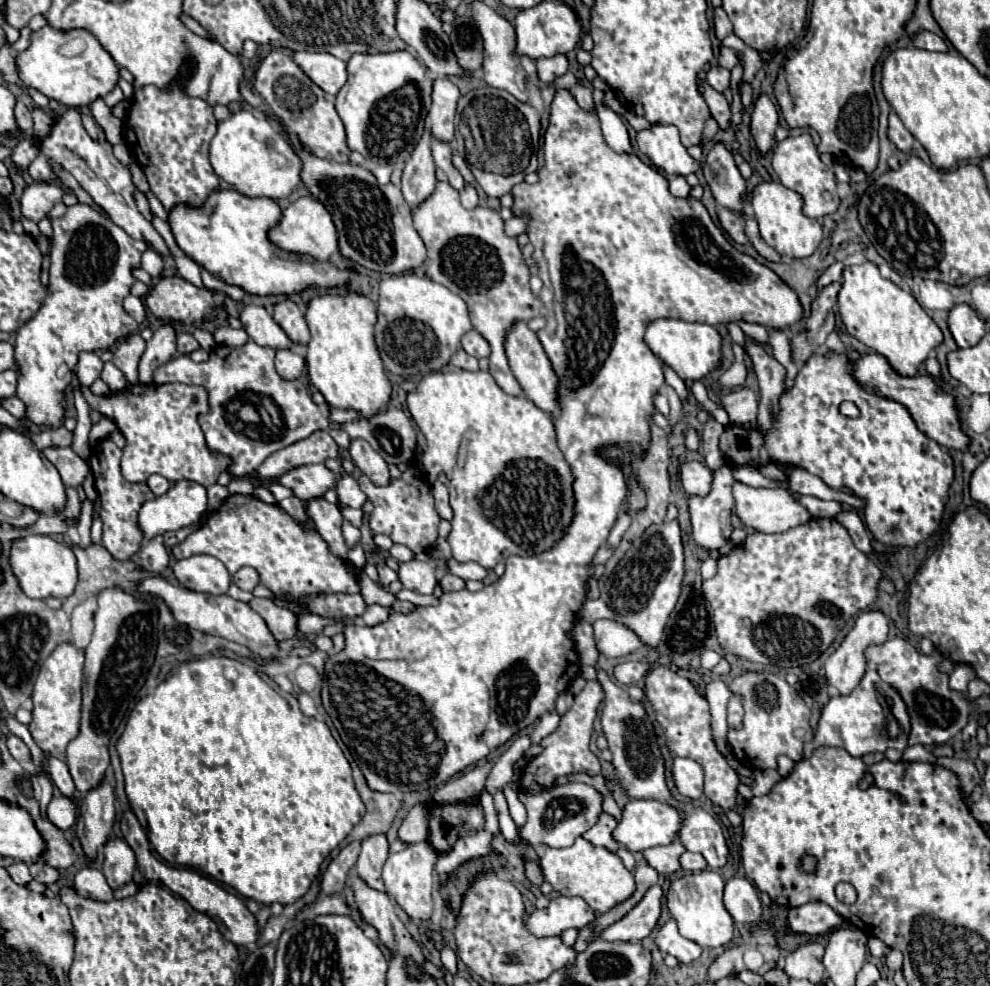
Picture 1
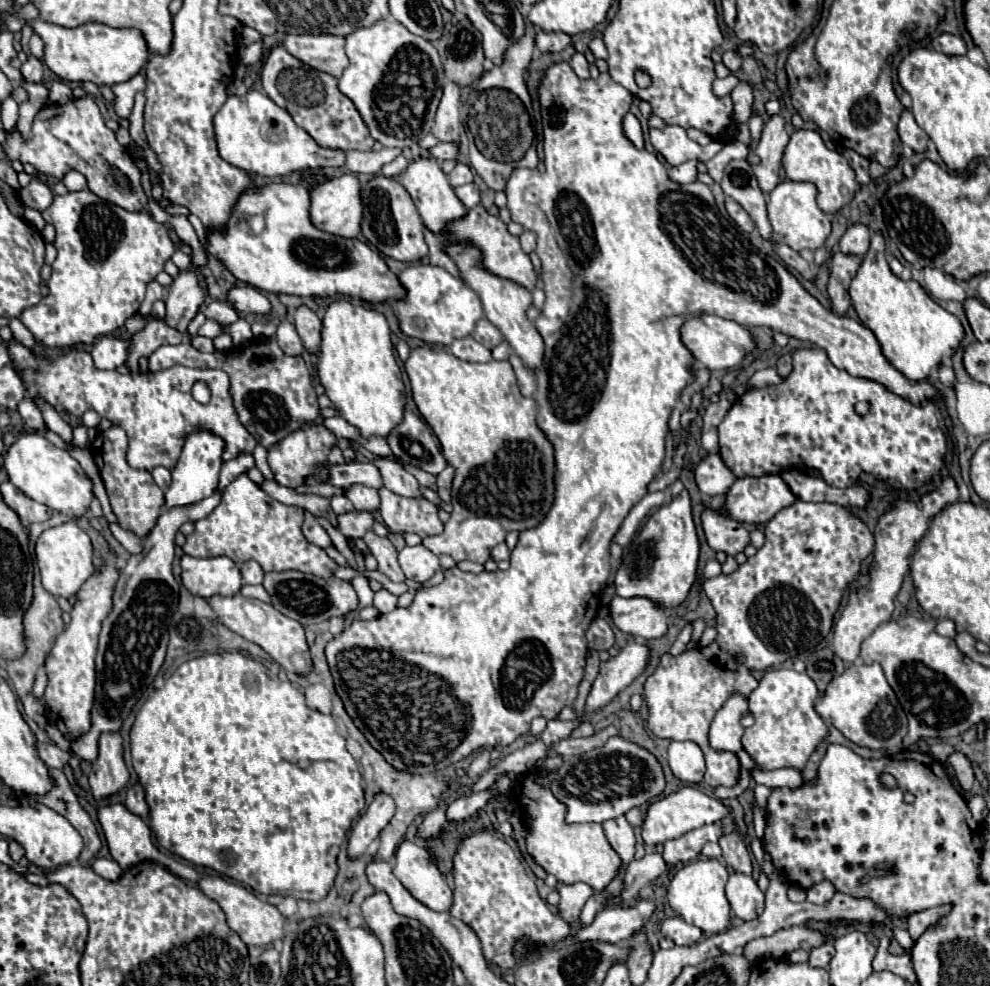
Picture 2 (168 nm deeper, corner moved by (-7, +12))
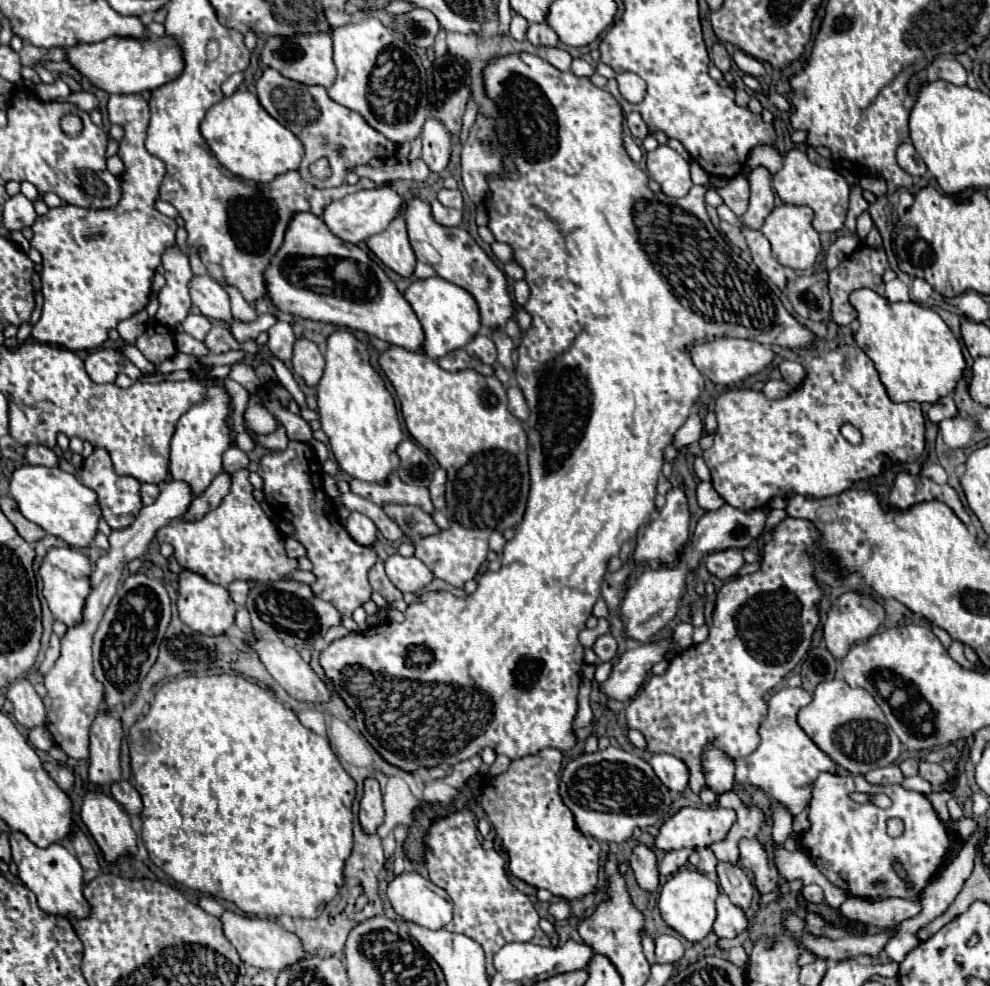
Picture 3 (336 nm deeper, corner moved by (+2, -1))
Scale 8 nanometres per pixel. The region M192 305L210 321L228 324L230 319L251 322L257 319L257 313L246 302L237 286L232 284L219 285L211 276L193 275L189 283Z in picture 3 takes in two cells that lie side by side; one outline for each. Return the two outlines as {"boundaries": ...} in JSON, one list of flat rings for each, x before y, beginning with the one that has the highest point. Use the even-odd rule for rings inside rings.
{"boundaries":[[[193,275,189,283,192,305,210,321,228,324,232,319,229,294,211,276]],[[222,284,222,287,229,294,233,319,242,320,242,322,251,322,257,319,256,310,252,308,250,303,246,302,237,286]]]}

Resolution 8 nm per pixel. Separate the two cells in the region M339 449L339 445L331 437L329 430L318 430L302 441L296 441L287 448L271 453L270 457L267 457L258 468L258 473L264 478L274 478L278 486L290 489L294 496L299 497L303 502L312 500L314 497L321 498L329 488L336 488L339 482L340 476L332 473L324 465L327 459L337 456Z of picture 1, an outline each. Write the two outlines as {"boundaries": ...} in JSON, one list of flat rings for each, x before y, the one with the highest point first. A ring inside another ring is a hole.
{"boundaries":[[[318,430,302,441,271,453,258,468,258,473,264,478,277,478,301,465,324,464,327,459,336,457,339,449,329,430]],[[324,464,301,465,274,478,278,486,290,489,303,502,314,497,321,498,329,488,336,488,339,479,340,476]]]}

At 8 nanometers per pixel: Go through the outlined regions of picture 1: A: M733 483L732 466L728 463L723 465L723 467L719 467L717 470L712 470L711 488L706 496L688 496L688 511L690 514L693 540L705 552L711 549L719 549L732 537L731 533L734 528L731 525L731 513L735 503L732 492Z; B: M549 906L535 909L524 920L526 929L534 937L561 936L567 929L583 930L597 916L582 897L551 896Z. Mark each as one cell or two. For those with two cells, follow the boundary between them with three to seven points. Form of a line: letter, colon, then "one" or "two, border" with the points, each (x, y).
A: one
B: one

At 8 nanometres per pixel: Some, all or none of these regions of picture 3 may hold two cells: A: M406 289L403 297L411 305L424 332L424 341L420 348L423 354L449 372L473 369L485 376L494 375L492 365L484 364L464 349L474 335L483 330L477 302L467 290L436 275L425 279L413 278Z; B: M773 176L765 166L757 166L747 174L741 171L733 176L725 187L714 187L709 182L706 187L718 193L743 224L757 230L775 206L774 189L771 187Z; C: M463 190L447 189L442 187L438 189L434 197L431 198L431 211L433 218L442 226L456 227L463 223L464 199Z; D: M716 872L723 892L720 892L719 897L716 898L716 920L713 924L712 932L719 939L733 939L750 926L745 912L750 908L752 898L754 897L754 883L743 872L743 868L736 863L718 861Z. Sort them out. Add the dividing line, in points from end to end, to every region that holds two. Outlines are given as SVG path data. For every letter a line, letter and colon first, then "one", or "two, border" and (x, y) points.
A: two, border (463, 349), (461, 347), (453, 349), (435, 360)
B: two, border (740, 173), (746, 179), (750, 191), (748, 206), (741, 215), (741, 218)
C: two, border (433, 197), (437, 198), (444, 205), (461, 209)
D: two, border (724, 891), (736, 905), (745, 910)

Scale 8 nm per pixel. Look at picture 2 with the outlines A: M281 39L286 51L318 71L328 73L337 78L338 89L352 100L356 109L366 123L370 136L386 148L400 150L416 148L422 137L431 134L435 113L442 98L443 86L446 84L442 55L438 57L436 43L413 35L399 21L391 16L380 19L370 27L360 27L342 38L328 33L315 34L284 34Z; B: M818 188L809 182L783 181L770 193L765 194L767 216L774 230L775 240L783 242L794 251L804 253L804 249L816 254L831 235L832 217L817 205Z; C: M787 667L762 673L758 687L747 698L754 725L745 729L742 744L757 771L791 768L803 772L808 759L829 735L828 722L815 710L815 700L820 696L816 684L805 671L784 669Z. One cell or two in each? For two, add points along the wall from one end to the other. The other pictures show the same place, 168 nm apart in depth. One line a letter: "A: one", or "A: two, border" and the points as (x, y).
A: two, border (345, 38), (344, 51), (348, 63), (338, 78)
B: one
C: one

